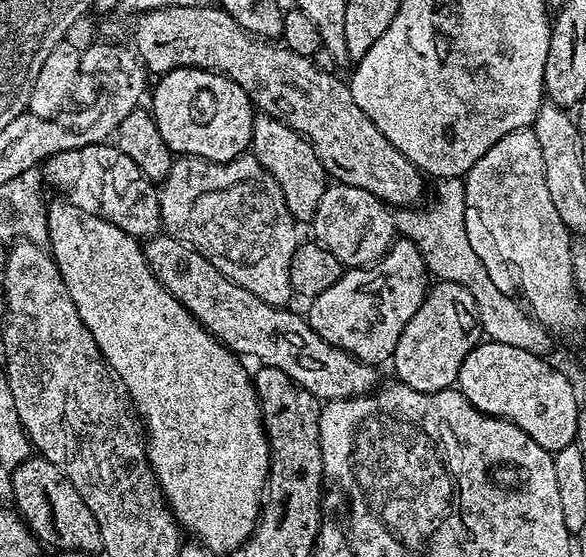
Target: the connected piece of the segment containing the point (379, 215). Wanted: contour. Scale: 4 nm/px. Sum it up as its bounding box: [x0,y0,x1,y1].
[313,185,397,268]

